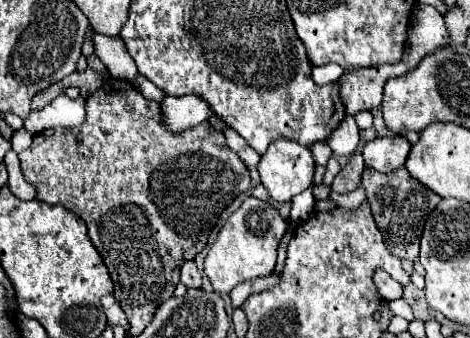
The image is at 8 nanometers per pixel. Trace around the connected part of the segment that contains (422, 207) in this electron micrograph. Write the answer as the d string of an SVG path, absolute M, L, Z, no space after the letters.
M366 168L360 186L366 190L366 200L372 208L372 216L386 240L386 248L390 250L390 254L398 256L400 260L418 262L418 246L420 246L424 222L442 198L432 190L428 190L424 184L420 184L416 178L412 178L406 168L398 168L390 174L382 174L372 168Z

